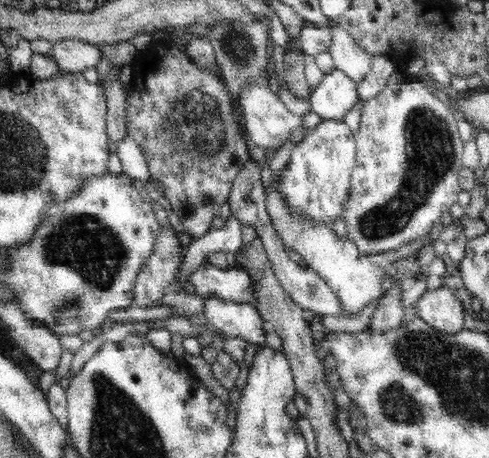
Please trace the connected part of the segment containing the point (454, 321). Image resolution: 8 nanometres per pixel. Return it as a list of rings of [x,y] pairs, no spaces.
[[[447,286],[427,289],[418,299],[417,308],[423,322],[438,331],[455,334],[465,329],[463,304]]]

